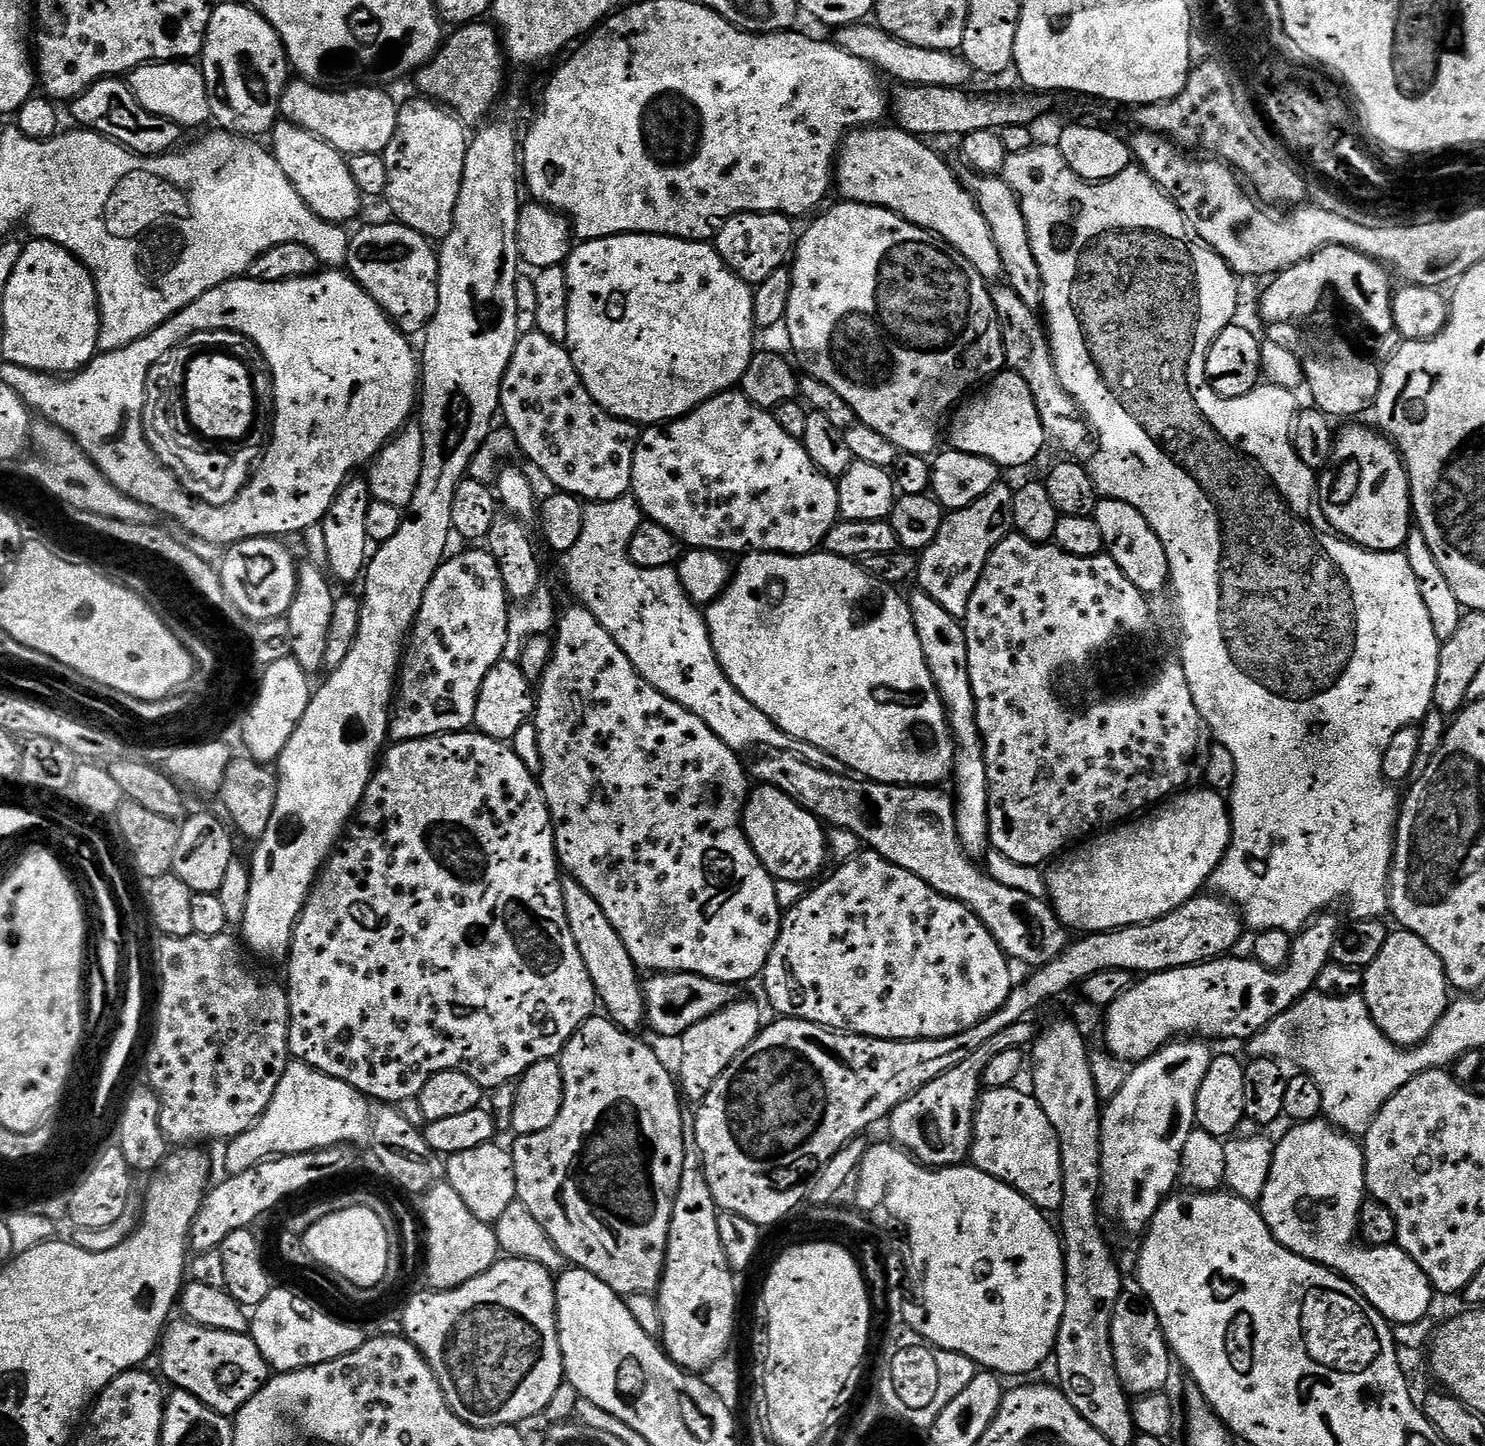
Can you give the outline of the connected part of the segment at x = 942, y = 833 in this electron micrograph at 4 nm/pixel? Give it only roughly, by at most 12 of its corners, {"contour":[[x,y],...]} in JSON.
{"contour":[[764,750],[750,776],[962,902],[1009,961],[1067,950],[1051,903],[964,852],[940,786]]}

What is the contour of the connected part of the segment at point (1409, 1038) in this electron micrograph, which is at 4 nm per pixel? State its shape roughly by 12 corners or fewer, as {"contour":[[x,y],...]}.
{"contour":[[1389,931],[1363,973],[1363,1007],[1400,1048],[1448,1010],[1438,954]]}

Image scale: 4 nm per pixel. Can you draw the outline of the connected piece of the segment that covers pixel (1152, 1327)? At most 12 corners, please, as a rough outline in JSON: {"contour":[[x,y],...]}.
{"contour":[[1143,1295],[1114,1306],[1112,1349],[1124,1391],[1159,1392],[1173,1361]]}

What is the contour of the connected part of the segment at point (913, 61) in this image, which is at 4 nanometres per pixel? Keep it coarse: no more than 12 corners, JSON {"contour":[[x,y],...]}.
{"contour":[[872,22],[834,43],[904,86],[964,88],[956,52],[910,46]]}

